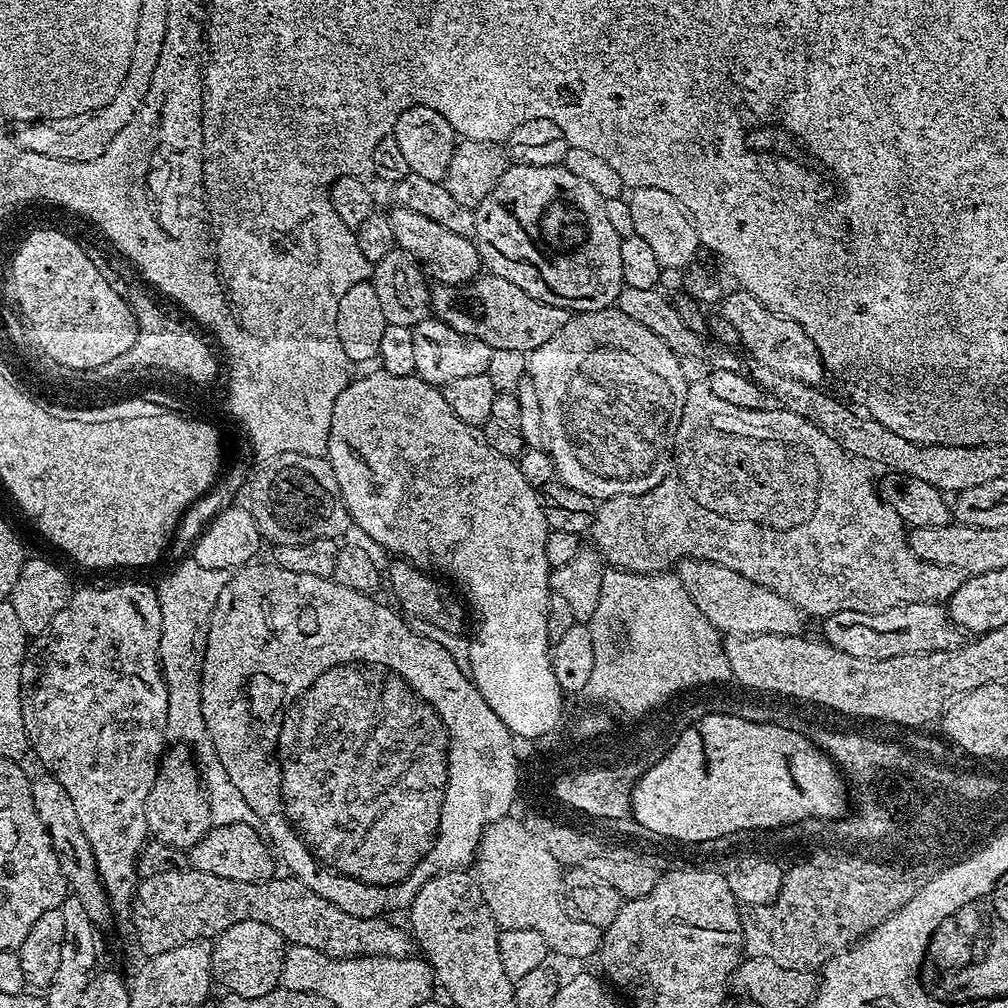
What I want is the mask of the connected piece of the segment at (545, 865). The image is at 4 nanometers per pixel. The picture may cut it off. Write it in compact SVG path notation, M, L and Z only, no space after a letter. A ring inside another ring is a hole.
M507 816L493 824L499 834L485 835L478 850L483 862L475 865L486 876L483 889L487 906L501 931L536 930L545 939L549 953L570 960L595 957L603 943L603 929L573 918L566 907L566 868L554 862L550 852L526 828L521 817Z

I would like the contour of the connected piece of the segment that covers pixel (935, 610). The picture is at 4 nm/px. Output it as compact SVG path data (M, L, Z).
M913 602L872 610L867 614L855 610L839 610L825 615L823 639L846 655L864 657L868 661L892 659L912 653L942 652L953 647L954 626L945 609L936 602Z

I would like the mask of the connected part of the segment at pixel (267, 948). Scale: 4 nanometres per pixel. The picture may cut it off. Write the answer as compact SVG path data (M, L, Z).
M247 920L230 926L215 937L212 950L212 974L228 987L233 996L258 998L277 987L282 976L286 941L278 930L262 922Z

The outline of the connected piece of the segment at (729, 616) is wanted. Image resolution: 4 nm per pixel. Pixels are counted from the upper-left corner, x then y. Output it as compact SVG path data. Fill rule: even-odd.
M685 561L679 565L683 587L696 603L696 609L712 627L723 632L733 632L736 638L750 636L794 636L801 631L801 609L777 592L771 592L760 584L753 583L740 573L721 564Z

